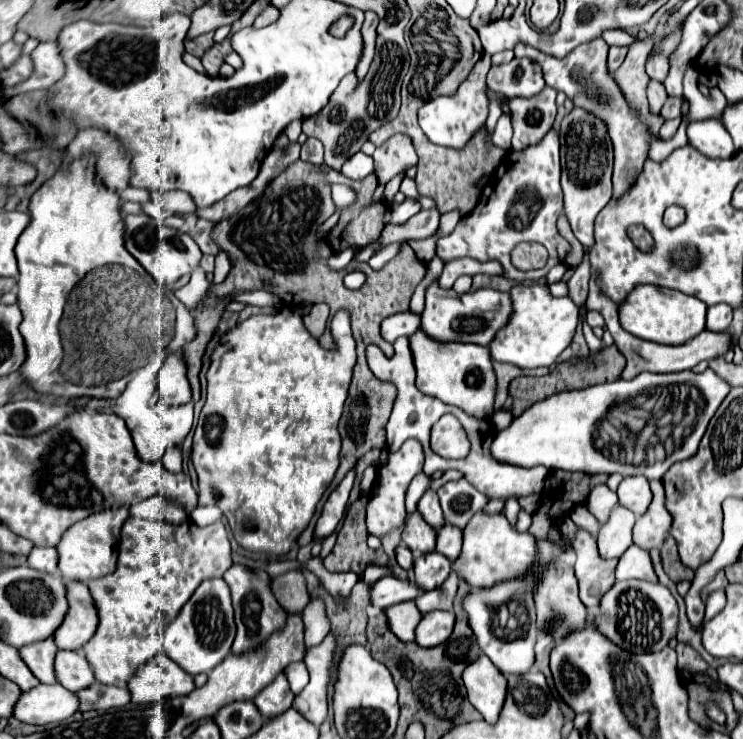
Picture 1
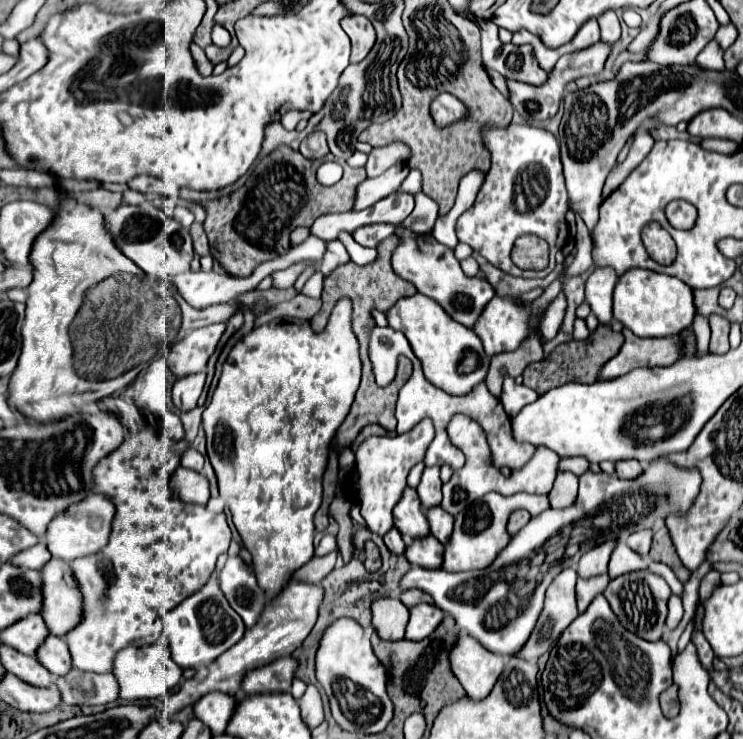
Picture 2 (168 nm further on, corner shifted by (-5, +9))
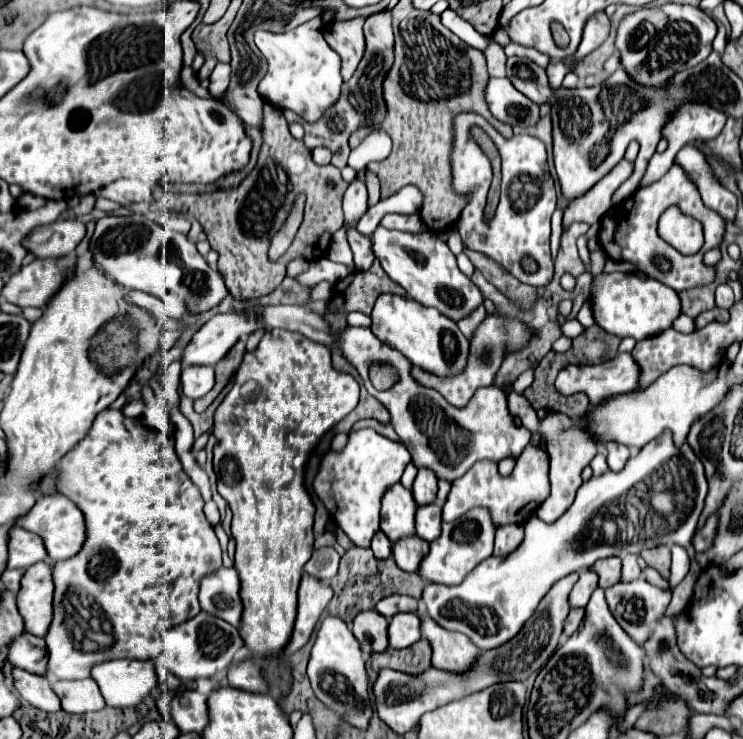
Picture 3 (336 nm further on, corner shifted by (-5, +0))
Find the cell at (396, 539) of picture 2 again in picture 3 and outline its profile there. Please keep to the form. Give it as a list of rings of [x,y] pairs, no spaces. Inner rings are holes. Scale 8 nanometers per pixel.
[[[377,531],[377,535],[373,535],[371,549],[377,559],[387,559],[391,555],[391,541],[387,539],[387,535],[383,531]]]

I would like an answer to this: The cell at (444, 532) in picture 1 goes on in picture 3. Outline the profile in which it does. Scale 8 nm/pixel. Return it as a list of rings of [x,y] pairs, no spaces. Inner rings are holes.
[[[435,503],[417,507],[415,535],[425,541],[433,541],[437,537],[437,531],[441,531],[441,507]]]

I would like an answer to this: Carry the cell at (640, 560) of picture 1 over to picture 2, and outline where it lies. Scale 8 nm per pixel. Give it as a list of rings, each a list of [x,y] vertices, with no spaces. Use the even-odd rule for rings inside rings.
[[[625,542],[617,544],[617,550],[613,550],[613,558],[609,562],[609,576],[617,578],[621,574],[629,574],[635,570],[647,570],[649,562],[637,554],[635,550],[631,550]]]

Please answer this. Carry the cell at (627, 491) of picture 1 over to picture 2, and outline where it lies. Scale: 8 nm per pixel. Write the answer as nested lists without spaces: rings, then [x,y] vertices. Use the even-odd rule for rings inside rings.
[[[625,460],[625,462],[617,462],[617,476],[621,480],[635,480],[643,474],[643,466],[637,460]]]

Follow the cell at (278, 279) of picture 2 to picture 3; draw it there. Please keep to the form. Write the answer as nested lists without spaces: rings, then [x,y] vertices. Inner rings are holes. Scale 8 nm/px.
[[[317,259],[317,261],[311,261],[311,269],[307,269],[303,275],[295,277],[301,285],[317,285],[319,281],[331,281],[331,283],[337,283],[341,279],[345,279],[349,273],[353,273],[351,269],[347,269],[345,265],[337,265],[329,259]]]

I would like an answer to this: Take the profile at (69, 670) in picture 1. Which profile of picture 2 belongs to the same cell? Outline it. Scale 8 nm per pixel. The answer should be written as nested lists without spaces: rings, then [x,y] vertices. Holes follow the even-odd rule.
[[[49,636],[45,646],[41,646],[37,654],[39,654],[39,662],[45,668],[49,668],[49,672],[55,676],[65,676],[73,670],[73,660],[71,660],[67,642],[63,638]]]

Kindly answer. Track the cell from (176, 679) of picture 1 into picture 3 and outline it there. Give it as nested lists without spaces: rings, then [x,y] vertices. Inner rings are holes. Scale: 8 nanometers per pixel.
[[[113,659],[99,663],[91,669],[93,681],[99,685],[99,691],[109,707],[135,707],[145,695],[159,683],[155,675],[155,661],[137,661],[137,659]]]

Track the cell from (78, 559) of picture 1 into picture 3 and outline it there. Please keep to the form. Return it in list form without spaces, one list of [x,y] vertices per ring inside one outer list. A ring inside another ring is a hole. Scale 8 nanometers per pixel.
[[[59,493],[41,495],[33,505],[33,509],[27,515],[17,519],[15,525],[41,535],[45,549],[53,561],[63,561],[77,555],[81,543],[85,541],[85,521],[81,519],[81,511],[77,511],[77,505],[73,501],[65,499]]]

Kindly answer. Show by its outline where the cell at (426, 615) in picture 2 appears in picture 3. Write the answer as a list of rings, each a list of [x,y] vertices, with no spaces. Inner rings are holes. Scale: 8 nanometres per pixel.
[[[415,613],[393,615],[389,619],[387,639],[389,639],[389,647],[393,647],[393,649],[405,649],[405,647],[413,645],[417,639],[421,639],[417,615]]]

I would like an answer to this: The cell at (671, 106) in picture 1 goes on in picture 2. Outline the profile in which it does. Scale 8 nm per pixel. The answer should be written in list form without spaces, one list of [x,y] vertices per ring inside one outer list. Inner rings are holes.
[[[709,42],[709,46],[697,56],[695,66],[699,70],[715,70],[715,72],[723,72],[725,70],[723,50],[717,46],[717,42]]]

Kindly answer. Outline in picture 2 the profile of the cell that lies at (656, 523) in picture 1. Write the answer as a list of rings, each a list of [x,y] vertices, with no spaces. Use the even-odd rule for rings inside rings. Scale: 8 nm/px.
[[[637,530],[627,538],[627,544],[637,550],[639,554],[647,556],[649,548],[651,548],[651,540],[653,540],[653,530]]]

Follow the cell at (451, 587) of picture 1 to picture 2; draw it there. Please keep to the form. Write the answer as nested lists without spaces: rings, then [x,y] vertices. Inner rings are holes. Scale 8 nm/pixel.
[[[405,590],[405,592],[401,592],[399,594],[399,598],[405,602],[405,606],[417,606],[417,604],[421,604],[421,602],[433,602],[431,600],[431,596],[429,594],[425,594],[423,590]]]

